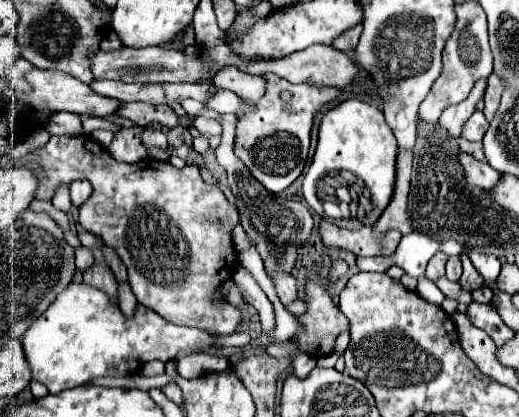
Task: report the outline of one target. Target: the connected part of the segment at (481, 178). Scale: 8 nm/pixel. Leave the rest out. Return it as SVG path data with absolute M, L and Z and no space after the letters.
M464 152L460 154L460 164L468 176L468 184L480 186L484 190L492 190L496 186L496 182L500 182L500 178L502 178L502 174L492 170L492 166L488 166L488 162L476 160Z

